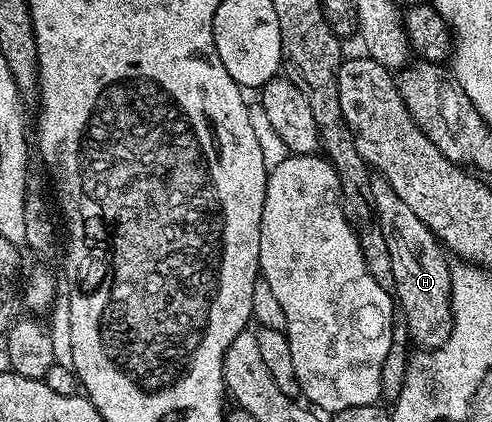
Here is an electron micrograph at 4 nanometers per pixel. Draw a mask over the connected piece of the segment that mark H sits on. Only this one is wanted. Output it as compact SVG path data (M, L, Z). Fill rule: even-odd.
M380 175L371 176L372 183L372 203L374 204L374 214L378 217L380 231L384 231L384 243L388 243L388 255L392 255L392 279L394 280L393 296L396 298L397 308L404 318L408 331L409 340L415 341L422 351L433 351L448 339L448 335L454 326L454 316L450 306L450 271L451 262L446 262L448 258L447 250L441 241L435 237L434 232L425 225L412 212L412 207L392 191L392 187Z

